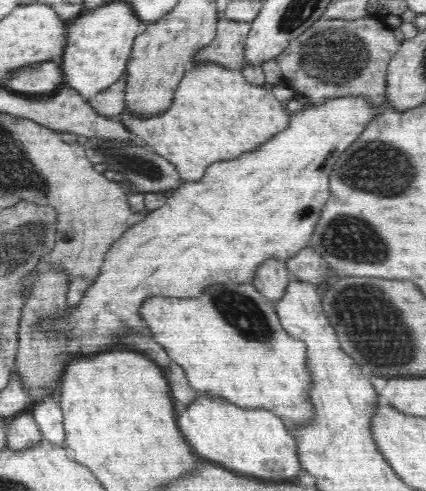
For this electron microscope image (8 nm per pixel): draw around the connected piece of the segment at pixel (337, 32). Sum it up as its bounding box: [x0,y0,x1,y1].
[276,16,401,106]

